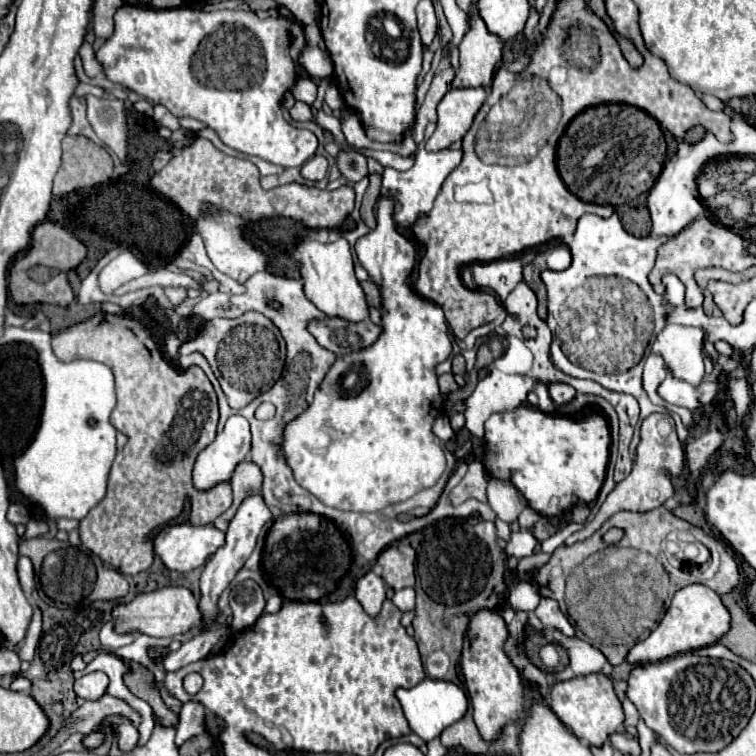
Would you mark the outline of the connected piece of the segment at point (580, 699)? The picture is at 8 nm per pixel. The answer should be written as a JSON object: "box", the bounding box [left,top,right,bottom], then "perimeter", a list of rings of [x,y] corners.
{"box":[551,673,623,745],"perimeter":[[[591,673],[585,677],[573,677],[569,681],[559,681],[551,687],[551,709],[571,729],[579,739],[589,745],[603,745],[607,737],[623,723],[623,709],[613,691],[613,683],[603,673]]]}

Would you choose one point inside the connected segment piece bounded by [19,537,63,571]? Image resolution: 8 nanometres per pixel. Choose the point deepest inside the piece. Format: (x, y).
(36, 549)

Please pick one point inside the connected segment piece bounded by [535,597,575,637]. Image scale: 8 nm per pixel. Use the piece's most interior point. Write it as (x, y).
(549, 614)

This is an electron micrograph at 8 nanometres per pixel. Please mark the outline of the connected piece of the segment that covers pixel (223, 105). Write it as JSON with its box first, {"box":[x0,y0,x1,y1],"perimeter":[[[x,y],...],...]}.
{"box":[97,5,317,167],"perimeter":[[[123,5],[117,9],[115,13],[115,33],[111,35],[111,39],[105,41],[105,45],[97,51],[97,59],[99,63],[103,65],[105,69],[105,75],[113,81],[113,83],[119,83],[131,91],[135,91],[137,95],[145,97],[147,101],[151,103],[161,103],[165,105],[173,115],[177,117],[193,117],[201,123],[205,123],[207,127],[211,127],[219,139],[235,149],[235,151],[241,151],[245,155],[255,155],[255,157],[261,157],[273,165],[279,165],[279,167],[301,167],[307,159],[311,159],[317,151],[317,137],[307,131],[307,129],[297,129],[293,127],[291,123],[285,121],[283,117],[283,111],[281,111],[281,103],[283,103],[283,97],[287,91],[293,89],[295,81],[297,81],[297,75],[295,75],[295,69],[299,65],[299,55],[301,51],[305,49],[307,41],[305,41],[305,31],[303,31],[303,25],[299,25],[297,21],[289,19],[289,17],[267,17],[271,19],[269,25],[263,25],[261,19],[257,17],[253,11],[241,11],[241,9],[219,9],[219,11],[201,11],[201,9],[189,9],[189,7],[175,7],[175,9],[153,9],[153,7],[133,7],[133,5]]]}

